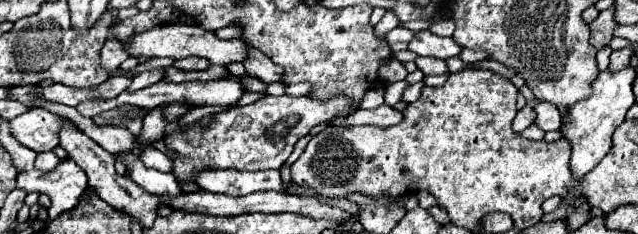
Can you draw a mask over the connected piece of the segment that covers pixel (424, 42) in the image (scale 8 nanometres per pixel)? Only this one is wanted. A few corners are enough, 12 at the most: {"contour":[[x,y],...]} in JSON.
{"contour":[[429,29],[415,31],[409,49],[437,59],[455,57],[461,47]]}

